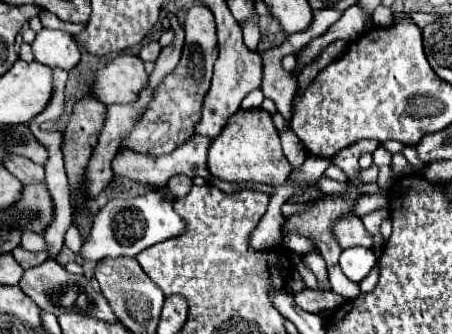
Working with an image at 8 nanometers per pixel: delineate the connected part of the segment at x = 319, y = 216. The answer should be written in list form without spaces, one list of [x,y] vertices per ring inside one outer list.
[[[370,166],[368,170],[360,170],[356,178],[350,178],[348,184],[350,188],[346,190],[346,194],[342,196],[322,196],[318,198],[310,208],[298,212],[298,214],[292,214],[292,216],[286,216],[284,218],[284,224],[282,224],[282,236],[290,234],[290,232],[296,232],[304,238],[310,238],[314,240],[314,244],[320,248],[322,252],[322,258],[326,260],[326,264],[338,264],[338,256],[342,252],[338,240],[334,240],[334,234],[332,234],[332,228],[334,228],[334,220],[338,220],[338,216],[354,216],[354,206],[356,206],[356,200],[360,198],[360,192],[358,188],[362,184],[368,184],[368,182],[376,182],[376,176],[378,176],[378,168],[376,166]]]

